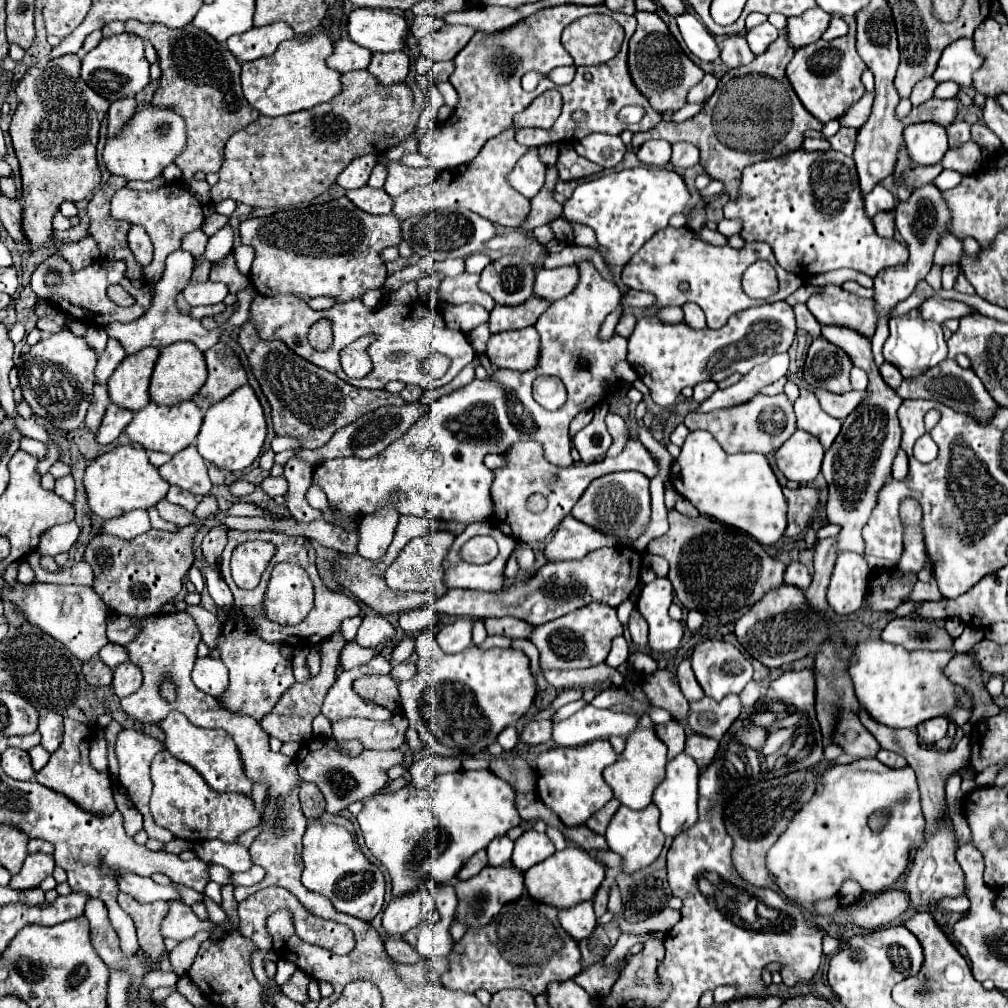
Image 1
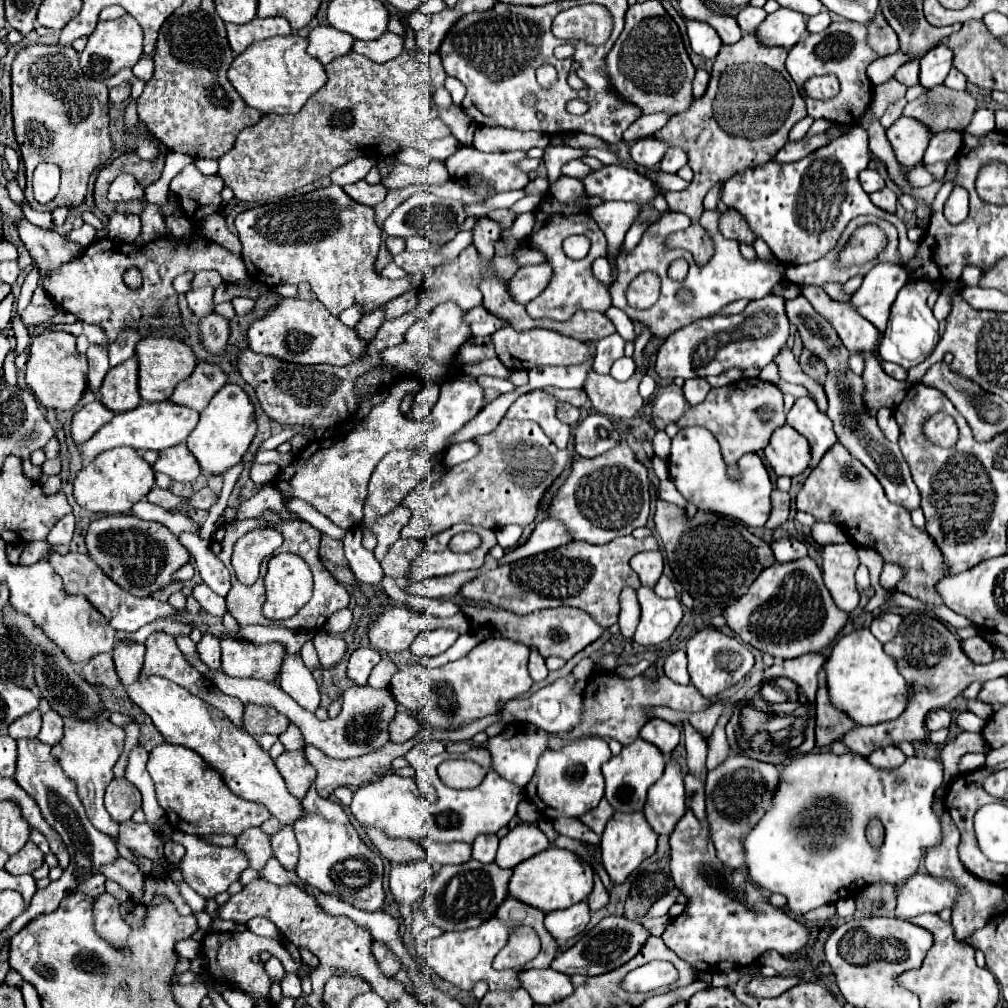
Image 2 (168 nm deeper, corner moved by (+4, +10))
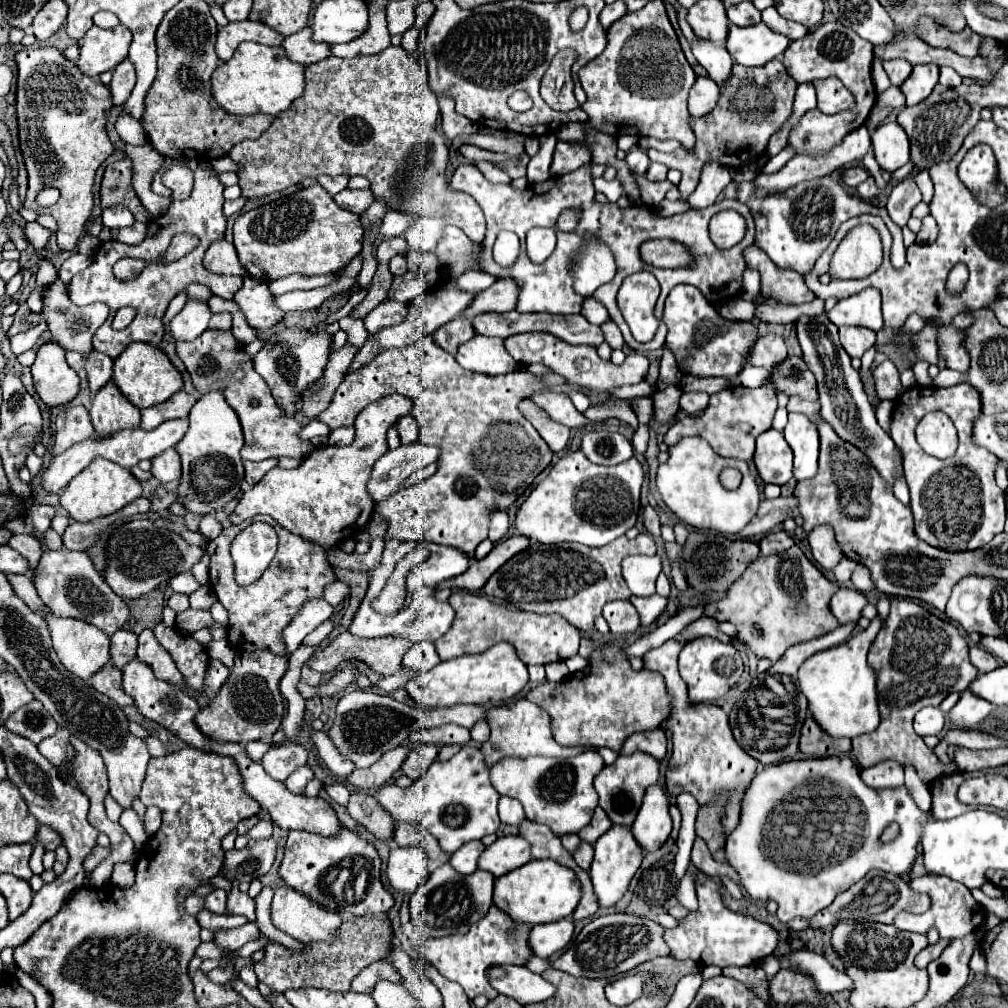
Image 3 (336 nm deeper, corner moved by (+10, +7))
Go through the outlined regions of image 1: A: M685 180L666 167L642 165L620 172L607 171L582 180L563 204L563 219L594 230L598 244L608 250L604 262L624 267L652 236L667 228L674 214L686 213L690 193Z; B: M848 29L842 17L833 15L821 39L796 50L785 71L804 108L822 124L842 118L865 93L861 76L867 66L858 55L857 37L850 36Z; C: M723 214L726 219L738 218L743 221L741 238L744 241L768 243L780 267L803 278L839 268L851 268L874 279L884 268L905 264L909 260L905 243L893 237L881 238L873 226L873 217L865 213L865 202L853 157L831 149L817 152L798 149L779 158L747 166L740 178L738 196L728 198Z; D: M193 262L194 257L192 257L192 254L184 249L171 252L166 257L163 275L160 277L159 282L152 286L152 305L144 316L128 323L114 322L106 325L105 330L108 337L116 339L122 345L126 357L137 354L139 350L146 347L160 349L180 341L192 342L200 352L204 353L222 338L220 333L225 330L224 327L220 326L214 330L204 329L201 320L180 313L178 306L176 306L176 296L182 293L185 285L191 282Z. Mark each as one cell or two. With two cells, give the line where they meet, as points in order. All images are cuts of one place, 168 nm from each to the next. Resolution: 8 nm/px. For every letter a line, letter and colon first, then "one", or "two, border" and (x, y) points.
A: one
B: two, border (848, 34), (829, 40), (821, 39)
C: one
D: one

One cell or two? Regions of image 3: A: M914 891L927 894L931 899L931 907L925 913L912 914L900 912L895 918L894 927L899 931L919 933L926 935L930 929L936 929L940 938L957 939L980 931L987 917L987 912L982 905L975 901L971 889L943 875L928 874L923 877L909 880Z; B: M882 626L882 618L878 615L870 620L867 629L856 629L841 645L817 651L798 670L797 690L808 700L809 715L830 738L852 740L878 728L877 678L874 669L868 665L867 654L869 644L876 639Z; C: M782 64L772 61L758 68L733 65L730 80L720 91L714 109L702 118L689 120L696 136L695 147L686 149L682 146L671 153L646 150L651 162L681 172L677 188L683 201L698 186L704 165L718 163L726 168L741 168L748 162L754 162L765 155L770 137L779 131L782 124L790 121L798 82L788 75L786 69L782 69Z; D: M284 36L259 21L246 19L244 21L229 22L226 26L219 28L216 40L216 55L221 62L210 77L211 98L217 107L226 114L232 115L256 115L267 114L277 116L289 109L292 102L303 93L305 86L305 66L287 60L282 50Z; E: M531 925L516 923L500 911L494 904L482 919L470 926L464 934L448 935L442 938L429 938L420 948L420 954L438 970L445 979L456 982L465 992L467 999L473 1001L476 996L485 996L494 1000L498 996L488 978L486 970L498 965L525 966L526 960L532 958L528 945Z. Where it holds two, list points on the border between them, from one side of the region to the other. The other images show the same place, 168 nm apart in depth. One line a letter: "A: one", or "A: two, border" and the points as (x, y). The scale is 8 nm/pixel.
A: one
B: one
C: one
D: two, border (280, 46), (270, 46), (245, 40), (233, 51), (233, 55), (228, 60), (221, 62)
E: one

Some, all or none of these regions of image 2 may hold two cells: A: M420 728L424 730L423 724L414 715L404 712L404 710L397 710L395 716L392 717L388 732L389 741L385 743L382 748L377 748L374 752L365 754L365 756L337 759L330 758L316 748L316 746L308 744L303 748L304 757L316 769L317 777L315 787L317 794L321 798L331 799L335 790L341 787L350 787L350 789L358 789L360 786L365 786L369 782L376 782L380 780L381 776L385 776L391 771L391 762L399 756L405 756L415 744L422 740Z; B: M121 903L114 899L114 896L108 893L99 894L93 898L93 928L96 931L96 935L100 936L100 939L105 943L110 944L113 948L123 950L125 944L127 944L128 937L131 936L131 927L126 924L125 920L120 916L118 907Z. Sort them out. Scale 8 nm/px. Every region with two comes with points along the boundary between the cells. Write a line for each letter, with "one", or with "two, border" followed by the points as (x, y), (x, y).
A: two, border (420, 734), (401, 742), (389, 741)
B: one

